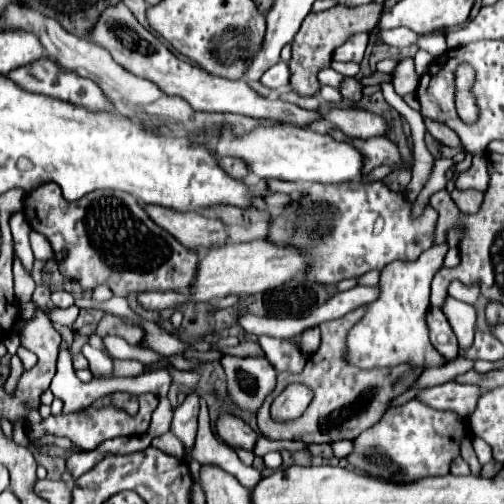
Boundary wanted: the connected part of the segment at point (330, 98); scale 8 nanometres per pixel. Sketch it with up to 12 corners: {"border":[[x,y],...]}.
{"border":[[321,85],[319,97],[327,103],[339,103],[341,93],[335,87]]}

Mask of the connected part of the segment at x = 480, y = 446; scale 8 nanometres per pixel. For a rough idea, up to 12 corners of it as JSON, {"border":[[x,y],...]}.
{"border":[[475,439],[475,453],[481,465],[491,461],[491,447]]}

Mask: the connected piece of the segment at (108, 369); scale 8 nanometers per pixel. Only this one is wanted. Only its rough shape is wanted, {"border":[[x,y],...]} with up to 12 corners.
{"border":[[83,345],[93,375],[111,379],[115,359],[107,349]]}

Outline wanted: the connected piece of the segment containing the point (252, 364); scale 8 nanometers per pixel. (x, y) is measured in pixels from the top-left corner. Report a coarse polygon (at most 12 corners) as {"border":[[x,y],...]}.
{"border":[[223,355],[231,399],[257,411],[275,387],[265,357]]}

